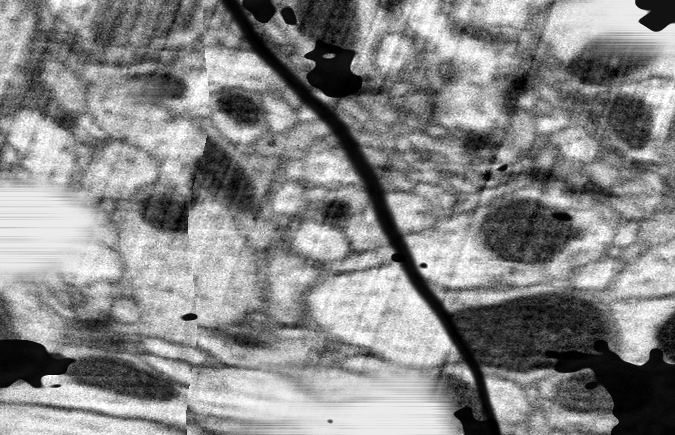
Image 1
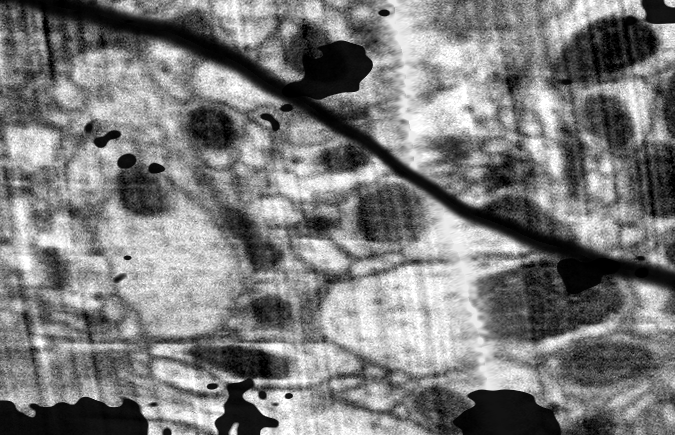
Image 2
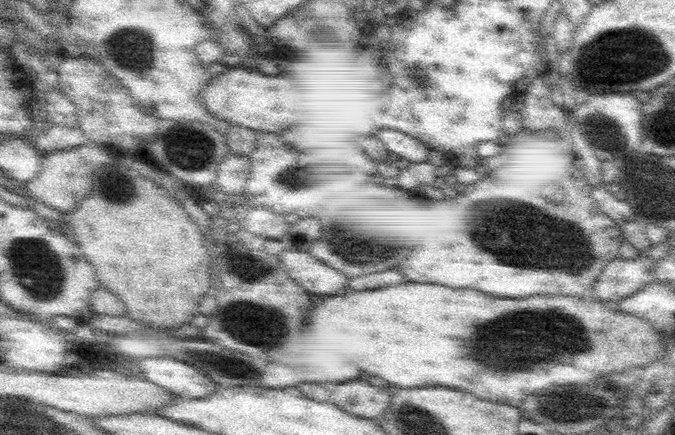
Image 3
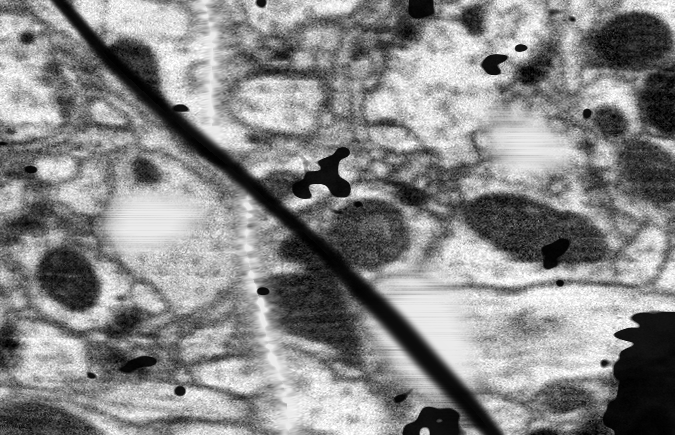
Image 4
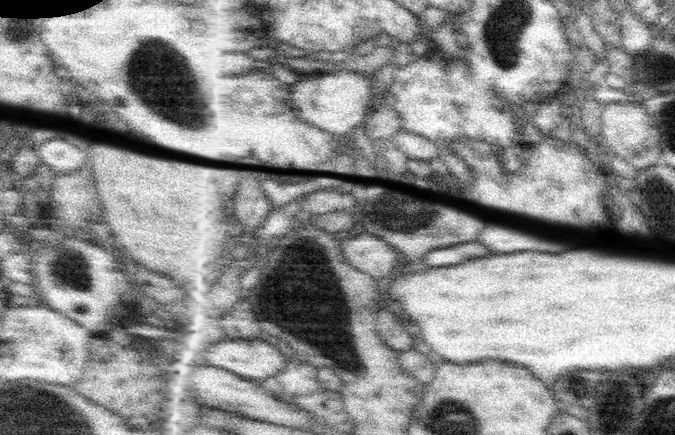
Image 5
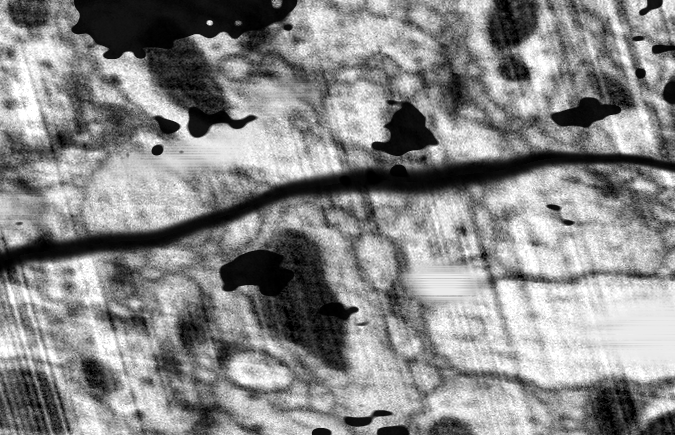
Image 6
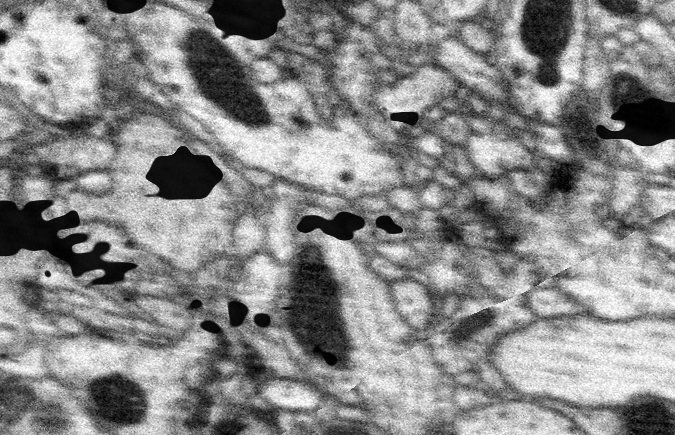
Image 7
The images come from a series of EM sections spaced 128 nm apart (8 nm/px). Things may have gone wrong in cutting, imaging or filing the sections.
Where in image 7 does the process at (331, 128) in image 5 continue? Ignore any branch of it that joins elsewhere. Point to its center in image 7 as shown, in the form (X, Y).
(403, 103)

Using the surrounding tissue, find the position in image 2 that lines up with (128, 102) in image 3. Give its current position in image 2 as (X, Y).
(149, 90)

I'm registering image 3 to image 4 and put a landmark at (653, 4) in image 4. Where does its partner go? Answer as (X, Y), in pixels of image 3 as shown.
(650, 20)

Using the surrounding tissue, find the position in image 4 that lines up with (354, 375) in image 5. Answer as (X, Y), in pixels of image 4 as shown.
(366, 368)

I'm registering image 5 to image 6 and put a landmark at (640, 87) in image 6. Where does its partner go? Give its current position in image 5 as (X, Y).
(635, 84)

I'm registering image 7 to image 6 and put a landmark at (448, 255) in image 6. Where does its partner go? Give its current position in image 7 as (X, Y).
(472, 296)

